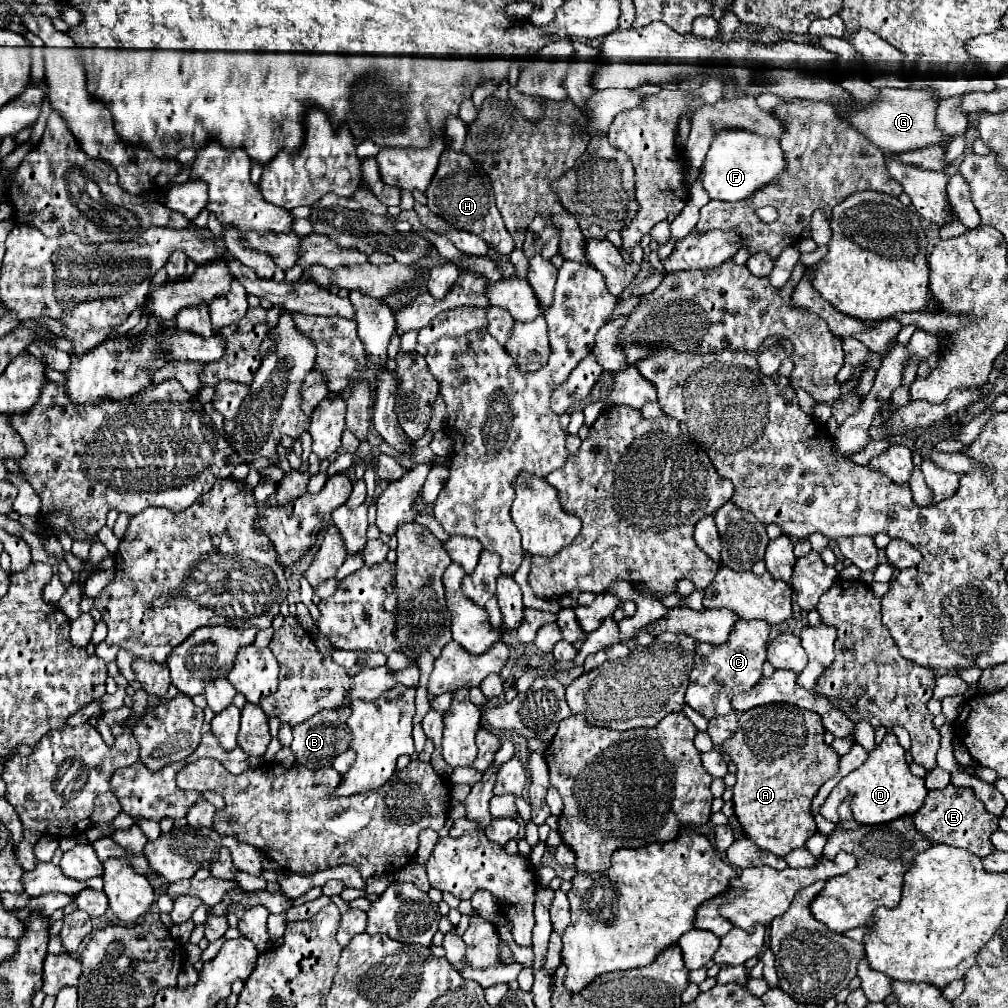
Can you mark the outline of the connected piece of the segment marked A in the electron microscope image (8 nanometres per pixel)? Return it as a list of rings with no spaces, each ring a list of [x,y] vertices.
[[[766,704],[738,718],[738,730],[722,744],[722,752],[736,764],[734,812],[746,838],[762,850],[786,856],[816,834],[810,816],[812,798],[820,786],[838,772],[838,754],[824,742],[822,718],[816,712],[790,706]]]

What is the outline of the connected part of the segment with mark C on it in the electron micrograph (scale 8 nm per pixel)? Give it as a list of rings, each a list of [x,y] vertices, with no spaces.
[[[740,620],[722,646],[698,642],[694,654],[694,670],[690,672],[690,686],[686,690],[686,704],[704,718],[724,716],[732,712],[730,700],[742,690],[750,690],[762,678],[762,664],[766,660],[766,642],[770,624],[762,620]]]

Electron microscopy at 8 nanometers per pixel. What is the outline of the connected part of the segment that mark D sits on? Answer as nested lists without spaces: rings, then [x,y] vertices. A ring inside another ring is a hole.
[[[892,732],[886,734],[886,738],[882,740],[880,746],[876,746],[866,762],[852,770],[848,776],[844,776],[834,790],[830,792],[830,796],[826,798],[826,802],[820,806],[820,814],[830,820],[830,822],[838,822],[838,806],[846,800],[846,796],[850,792],[854,792],[852,798],[852,812],[854,812],[854,820],[858,824],[886,824],[892,822],[896,818],[904,818],[904,816],[914,816],[920,808],[922,802],[928,794],[924,778],[918,778],[910,772],[908,762],[904,758],[904,748],[898,744],[896,736]]]

